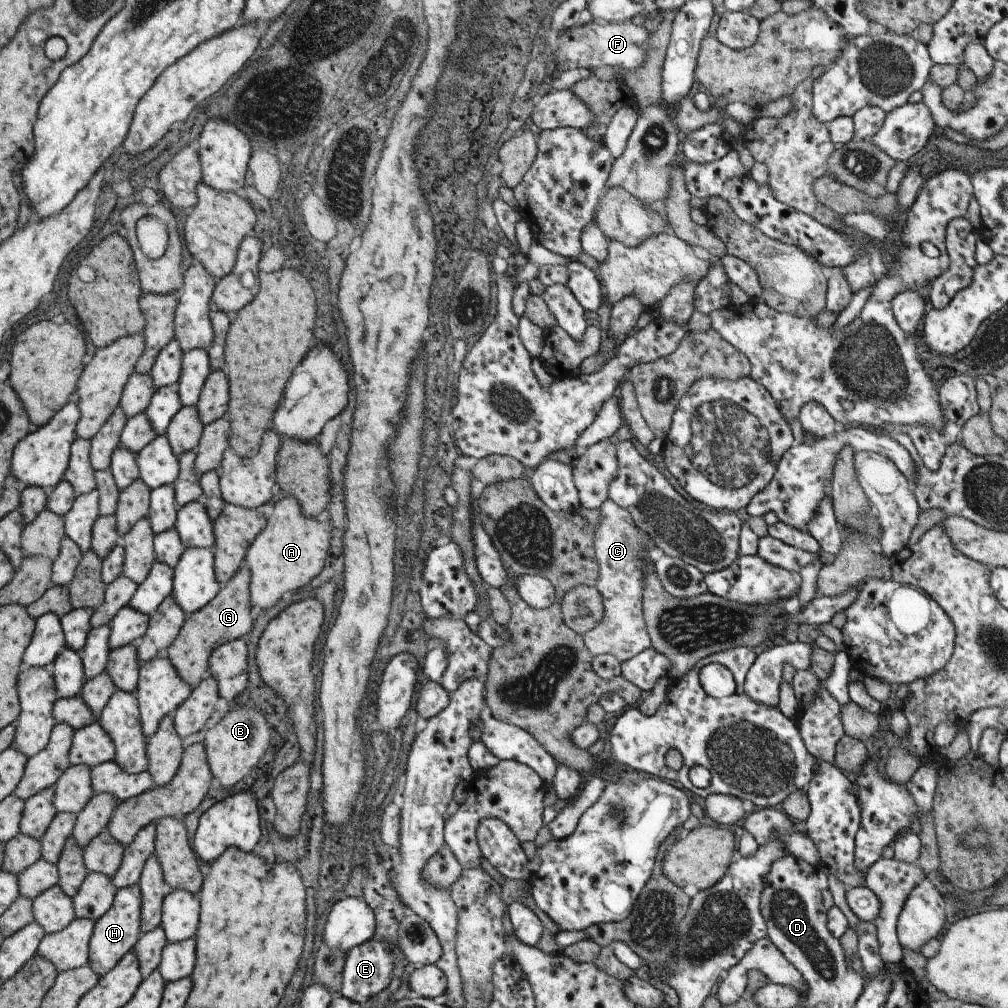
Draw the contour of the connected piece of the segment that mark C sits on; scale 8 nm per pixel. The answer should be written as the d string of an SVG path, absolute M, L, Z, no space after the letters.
M611 499L604 500L598 511L600 512L600 519L598 526L593 529L594 541L592 546L598 566L598 577L594 587L602 596L604 611L602 619L591 630L582 634L582 641L592 657L610 654L622 663L650 647L650 638L642 615L641 587L644 581L644 570L652 566L649 562L648 548L653 544L645 533L634 526L627 510L615 504Z

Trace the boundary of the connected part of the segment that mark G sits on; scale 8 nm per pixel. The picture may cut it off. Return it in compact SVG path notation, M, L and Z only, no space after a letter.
M242 564L223 586L219 586L217 594L203 608L186 616L175 640L162 654L171 661L179 678L192 688L207 674L208 658L214 648L235 639L243 639L251 630L253 619L249 615L249 583L250 570Z

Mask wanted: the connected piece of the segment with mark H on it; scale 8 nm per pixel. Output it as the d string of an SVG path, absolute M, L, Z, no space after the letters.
M138 884L121 887L116 890L113 902L95 922L91 938L88 942L88 962L99 977L115 966L134 947L141 932L140 923L140 890Z

